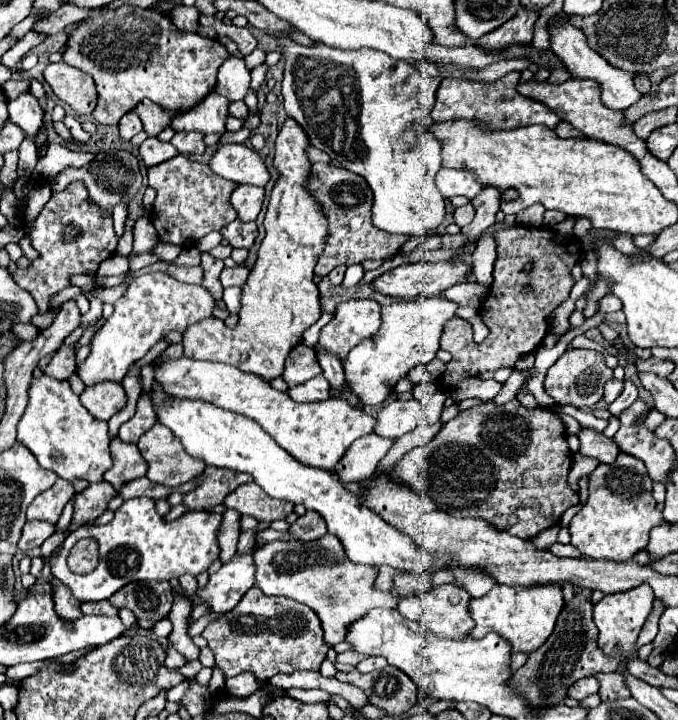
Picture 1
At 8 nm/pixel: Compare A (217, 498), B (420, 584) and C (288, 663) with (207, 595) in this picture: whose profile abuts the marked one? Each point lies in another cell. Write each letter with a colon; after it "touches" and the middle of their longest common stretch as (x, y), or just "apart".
A: apart
B: touches (255, 564)
C: touches (239, 601)

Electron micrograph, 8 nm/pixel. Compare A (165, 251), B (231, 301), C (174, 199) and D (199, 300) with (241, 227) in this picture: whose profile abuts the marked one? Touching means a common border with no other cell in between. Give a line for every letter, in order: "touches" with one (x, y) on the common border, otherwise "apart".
A: apart
B: apart
C: touches (227, 223)
D: apart

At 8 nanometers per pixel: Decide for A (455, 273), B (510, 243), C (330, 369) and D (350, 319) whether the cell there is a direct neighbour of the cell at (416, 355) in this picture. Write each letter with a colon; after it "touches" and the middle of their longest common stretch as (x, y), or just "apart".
A: touches (418, 297)
B: touches (442, 331)
C: touches (344, 380)
D: touches (379, 325)

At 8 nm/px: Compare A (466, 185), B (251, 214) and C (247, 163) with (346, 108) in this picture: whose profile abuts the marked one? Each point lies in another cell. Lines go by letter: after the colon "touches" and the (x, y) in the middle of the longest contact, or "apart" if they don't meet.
A: touches (437, 186)
B: apart
C: apart

